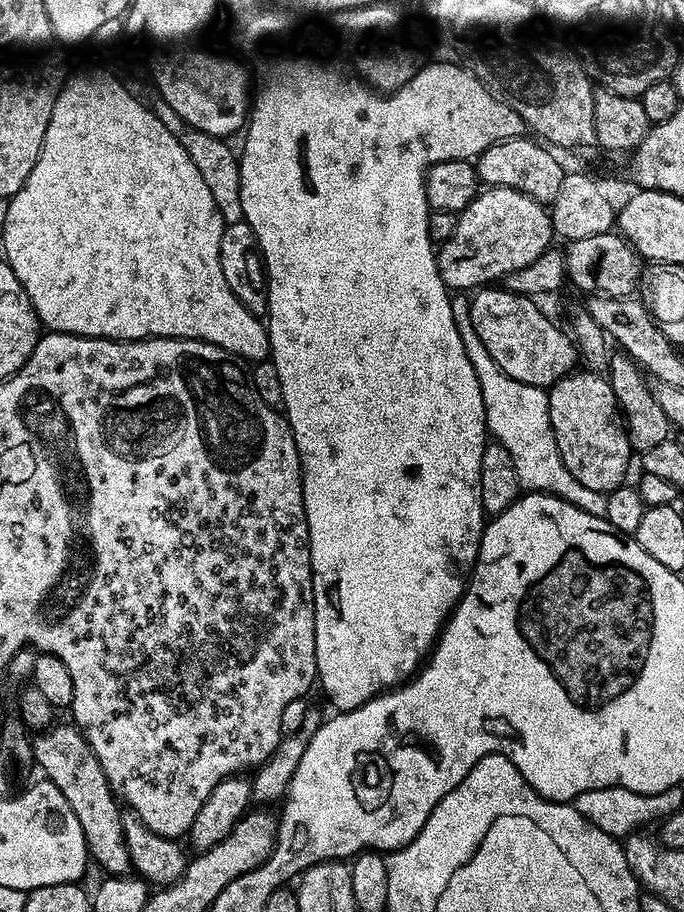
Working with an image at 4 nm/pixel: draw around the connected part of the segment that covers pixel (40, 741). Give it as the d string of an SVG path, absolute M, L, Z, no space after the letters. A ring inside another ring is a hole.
M53 723L52 727L39 733L32 740L32 750L35 763L40 763L40 768L45 777L62 790L66 802L70 802L70 810L78 814L78 823L82 826L82 834L88 843L89 857L100 868L105 868L109 877L127 876L133 871L130 860L130 850L126 846L124 833L124 817L122 804L115 792L112 791L110 782L102 770L102 762L90 750L86 738L81 734L75 723Z

